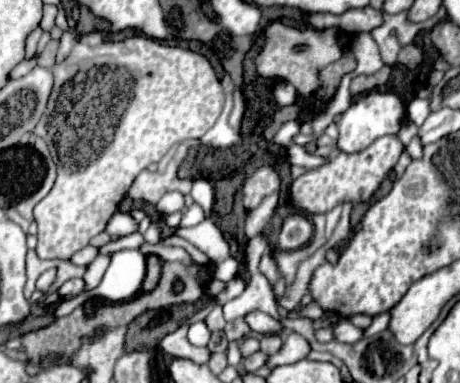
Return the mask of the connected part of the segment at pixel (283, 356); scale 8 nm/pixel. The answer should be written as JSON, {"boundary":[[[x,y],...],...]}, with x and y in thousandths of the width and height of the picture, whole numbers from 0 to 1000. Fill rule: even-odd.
{"boundary":[[[635,867],[626,872],[626,883],[617,888],[613,909],[587,930],[587,945],[583,956],[613,956],[613,950],[639,950],[639,945],[652,945],[661,940],[665,930],[674,924],[674,898],[661,877]]]}

